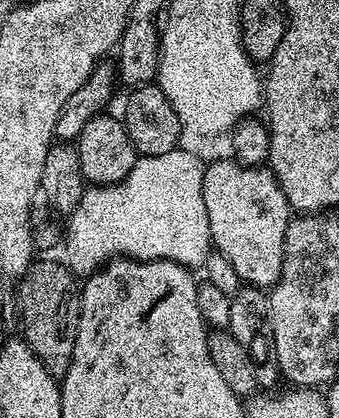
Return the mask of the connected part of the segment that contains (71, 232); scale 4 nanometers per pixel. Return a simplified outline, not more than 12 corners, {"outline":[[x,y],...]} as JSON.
{"outline":[[185,146],[87,187],[64,232],[85,278],[119,258],[198,270],[206,164]]}

